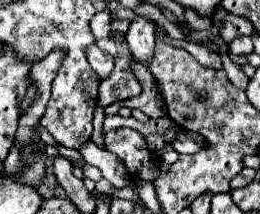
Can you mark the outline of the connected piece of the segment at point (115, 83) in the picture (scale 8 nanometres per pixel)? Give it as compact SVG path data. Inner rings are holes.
M110 38L96 40L96 46L104 52L108 52L114 58L114 70L112 74L101 80L98 93L98 103L107 107L115 102L120 102L140 94L140 84L134 78L130 70L130 50L124 44L114 44Z

